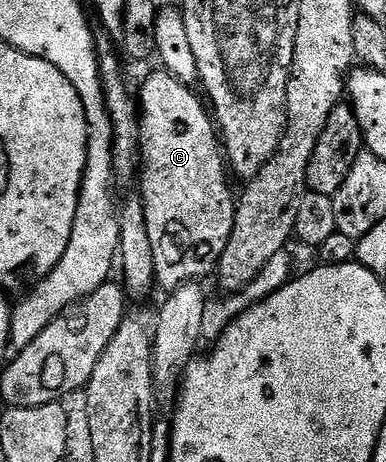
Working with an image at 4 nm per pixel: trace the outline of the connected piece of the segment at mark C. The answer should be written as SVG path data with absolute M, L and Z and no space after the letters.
M158 71L151 73L143 81L143 86L137 92L137 108L139 114L139 152L141 154L141 179L143 175L143 197L141 204L145 211L145 227L149 231L149 243L153 247L153 263L155 264L155 280L158 288L174 291L180 289L183 285L202 282L202 277L207 277L216 272L219 268L219 260L225 251L225 243L229 243L233 223L235 222L235 207L237 204L236 194L231 194L231 189L227 186L227 177L229 178L229 169L225 164L225 153L221 148L221 139L217 134L217 127L213 122L212 114L208 106L201 100L200 94L191 90L192 86L186 81L177 80L172 73Z

